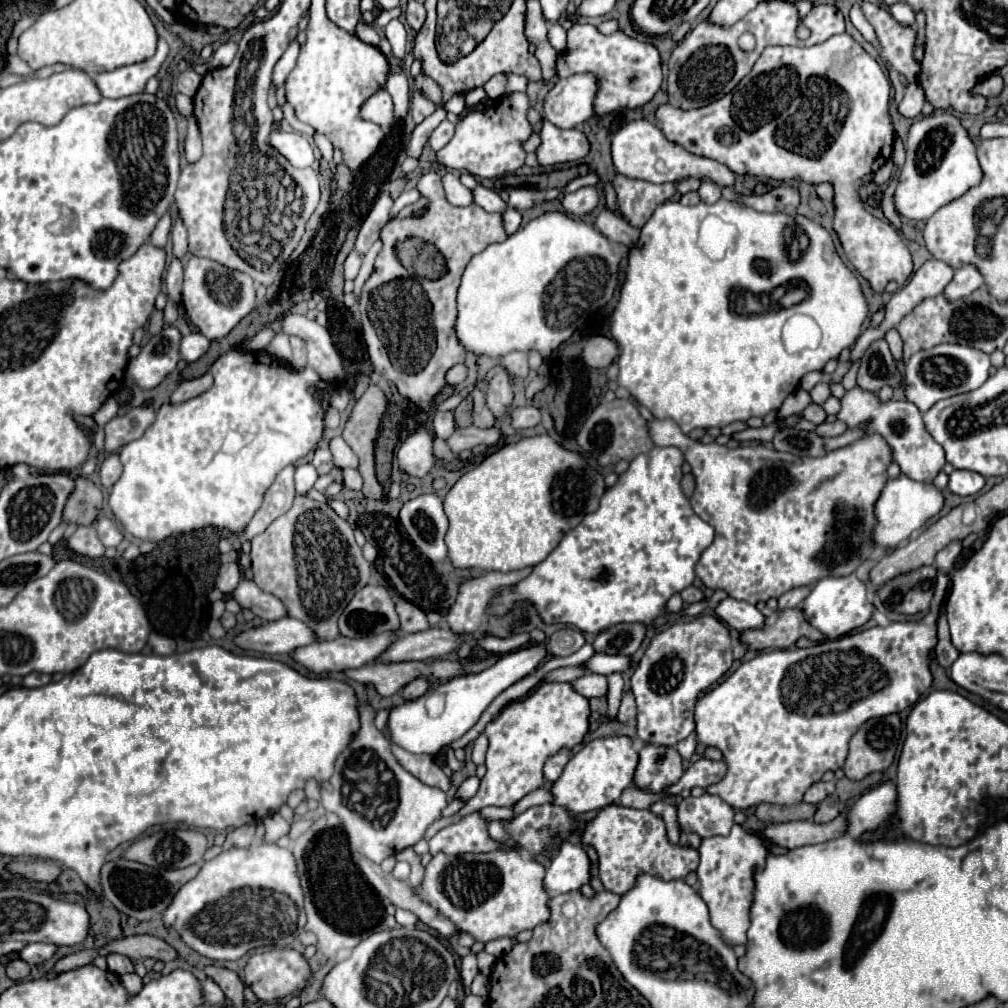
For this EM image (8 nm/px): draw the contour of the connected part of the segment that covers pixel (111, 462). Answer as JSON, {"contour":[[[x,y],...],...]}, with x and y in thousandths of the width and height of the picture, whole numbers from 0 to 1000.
{"contour":[[[115,448],[107,450],[101,454],[101,460],[99,460],[99,476],[105,484],[111,484],[111,480],[119,474],[119,468],[121,468],[121,458],[117,454]]]}

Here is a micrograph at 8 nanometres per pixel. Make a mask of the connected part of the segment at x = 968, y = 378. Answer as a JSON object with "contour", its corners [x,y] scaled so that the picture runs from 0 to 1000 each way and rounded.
{"contour":[[[933,341],[929,345],[911,349],[899,361],[899,371],[897,371],[899,395],[905,397],[905,401],[909,401],[913,409],[919,409],[931,397],[956,391],[974,383],[980,377],[980,367],[982,367],[980,351],[954,341]]]}

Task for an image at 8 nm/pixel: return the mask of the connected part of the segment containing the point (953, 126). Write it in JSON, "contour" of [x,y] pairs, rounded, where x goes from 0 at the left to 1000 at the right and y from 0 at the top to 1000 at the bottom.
{"contour":[[[927,111],[903,127],[899,161],[891,177],[887,204],[901,218],[921,218],[931,206],[952,196],[972,179],[974,171],[968,159],[968,145],[954,121],[942,111]]]}

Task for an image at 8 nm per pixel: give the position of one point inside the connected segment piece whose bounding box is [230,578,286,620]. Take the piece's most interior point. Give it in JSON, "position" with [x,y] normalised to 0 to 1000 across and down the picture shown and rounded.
{"position":[245,589]}

